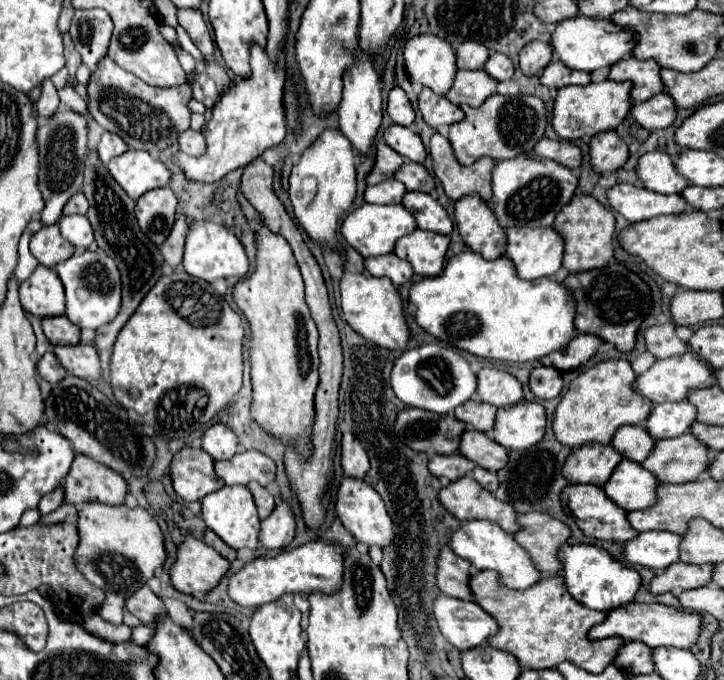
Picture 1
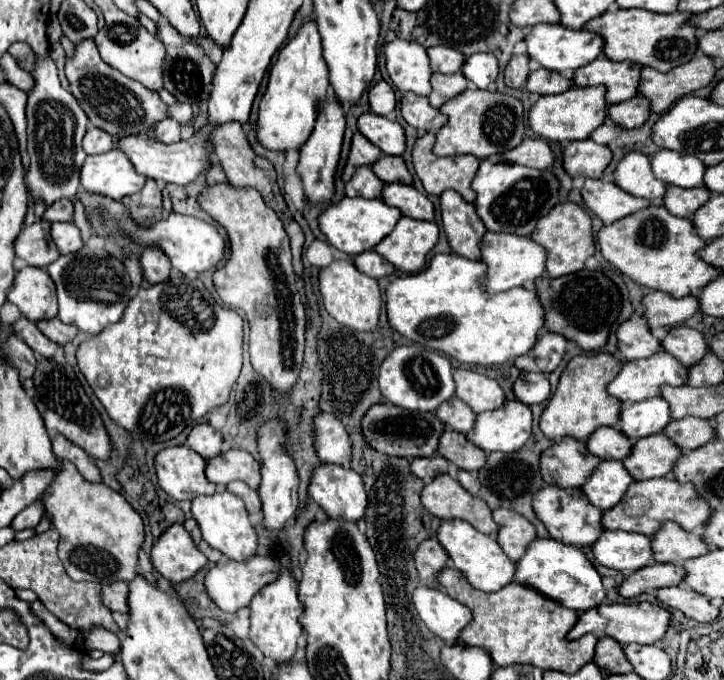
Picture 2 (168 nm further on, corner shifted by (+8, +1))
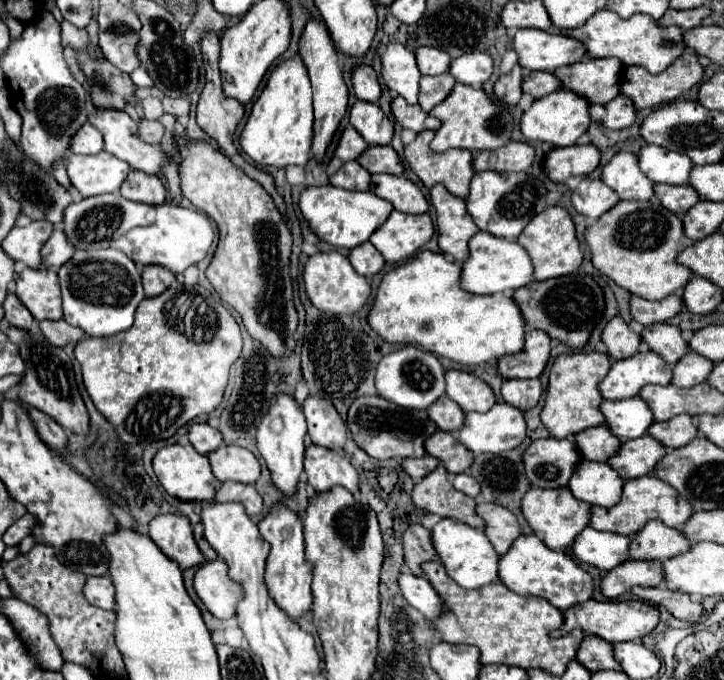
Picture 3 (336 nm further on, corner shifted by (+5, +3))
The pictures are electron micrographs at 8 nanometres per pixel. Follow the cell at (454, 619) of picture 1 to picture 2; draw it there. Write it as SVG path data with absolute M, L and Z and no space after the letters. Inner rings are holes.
M420 585L414 589L412 597L420 619L442 639L458 639L460 631L470 623L468 607L456 603L440 589Z

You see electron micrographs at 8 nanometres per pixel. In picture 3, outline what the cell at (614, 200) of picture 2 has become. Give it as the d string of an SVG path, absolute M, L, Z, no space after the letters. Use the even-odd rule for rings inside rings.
M583 177L573 191L571 201L579 213L583 213L591 221L597 221L597 217L601 217L603 213L607 213L607 209L619 203L619 195L613 193L613 189L607 189L603 181Z

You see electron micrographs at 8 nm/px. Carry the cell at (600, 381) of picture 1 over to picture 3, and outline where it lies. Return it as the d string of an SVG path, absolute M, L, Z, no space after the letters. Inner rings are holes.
M597 351L557 357L555 365L551 367L547 399L541 411L541 421L553 437L565 439L581 433L587 427L603 425L603 413L599 413L599 405L603 403L603 397L599 393L599 381L607 375L609 365L611 359L605 353L597 353Z

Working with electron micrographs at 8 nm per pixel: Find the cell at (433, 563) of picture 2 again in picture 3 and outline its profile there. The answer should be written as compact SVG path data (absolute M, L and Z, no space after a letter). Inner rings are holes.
M409 525L403 535L405 565L413 575L423 577L421 565L435 559L435 547L431 545L431 533L423 525Z

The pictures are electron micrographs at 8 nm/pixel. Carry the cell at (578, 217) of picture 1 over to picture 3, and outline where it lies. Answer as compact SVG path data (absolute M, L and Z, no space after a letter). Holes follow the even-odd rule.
M547 207L533 221L529 221L529 225L523 229L523 233L519 235L517 241L527 249L529 257L531 257L533 267L535 267L533 277L537 281L571 275L583 263L583 251L581 251L581 245L577 239L573 217L563 207Z

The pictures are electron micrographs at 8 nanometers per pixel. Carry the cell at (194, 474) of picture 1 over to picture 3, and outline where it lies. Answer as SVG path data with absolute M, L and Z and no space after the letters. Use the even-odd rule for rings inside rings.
M167 445L157 451L153 457L153 471L163 485L163 489L183 501L211 501L221 487L221 483L211 473L211 463L207 461L207 455L201 455L193 449L193 445Z

